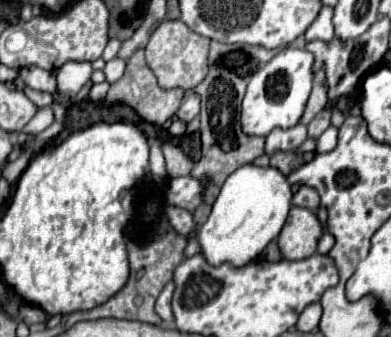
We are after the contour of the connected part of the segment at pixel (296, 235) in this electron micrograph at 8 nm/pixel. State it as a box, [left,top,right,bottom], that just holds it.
[279,207,323,259]

